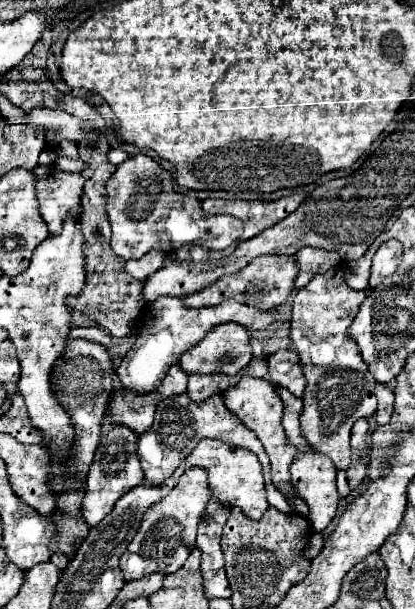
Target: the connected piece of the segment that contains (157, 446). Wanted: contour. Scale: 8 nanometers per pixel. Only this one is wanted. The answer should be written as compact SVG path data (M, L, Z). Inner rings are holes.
M183 393L183 395L167 397L157 405L155 423L137 437L137 455L141 459L145 479L151 479L151 483L161 483L161 479L167 479L179 467L179 463L189 455L189 451L195 449L195 443L199 443L199 439L203 439L203 437L221 439L229 445L239 445L239 447L247 447L249 451L255 451L255 455L259 457L259 461L265 469L265 489L267 489L269 505L273 505L279 511L291 511L291 505L287 503L283 493L271 483L269 457L267 457L263 445L259 443L257 435L253 431L247 431L247 427L243 427L239 423L239 419L235 419L235 415L231 415L231 411L227 411L221 395L213 395L205 401L191 401L189 395Z

